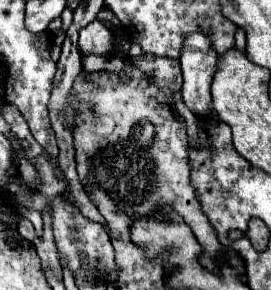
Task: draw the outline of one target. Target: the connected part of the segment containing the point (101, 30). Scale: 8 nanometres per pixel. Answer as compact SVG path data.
M93 20L91 24L79 30L79 50L83 54L111 56L113 54L113 32L99 20Z

